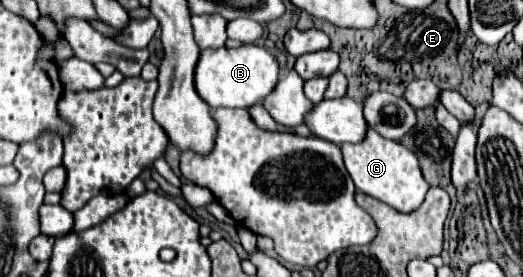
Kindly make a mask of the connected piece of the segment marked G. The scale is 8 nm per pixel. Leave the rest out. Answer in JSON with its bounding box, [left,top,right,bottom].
[341,131,429,213]

